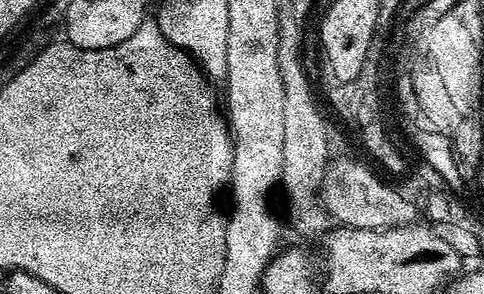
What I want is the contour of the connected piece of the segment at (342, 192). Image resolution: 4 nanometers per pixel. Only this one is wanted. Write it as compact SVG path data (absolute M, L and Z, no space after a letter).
M333 158L324 170L318 203L327 211L329 220L342 227L375 231L384 227L407 227L415 220L412 218L418 215L418 208L407 194L397 191L387 187L366 164L355 163L352 159Z

